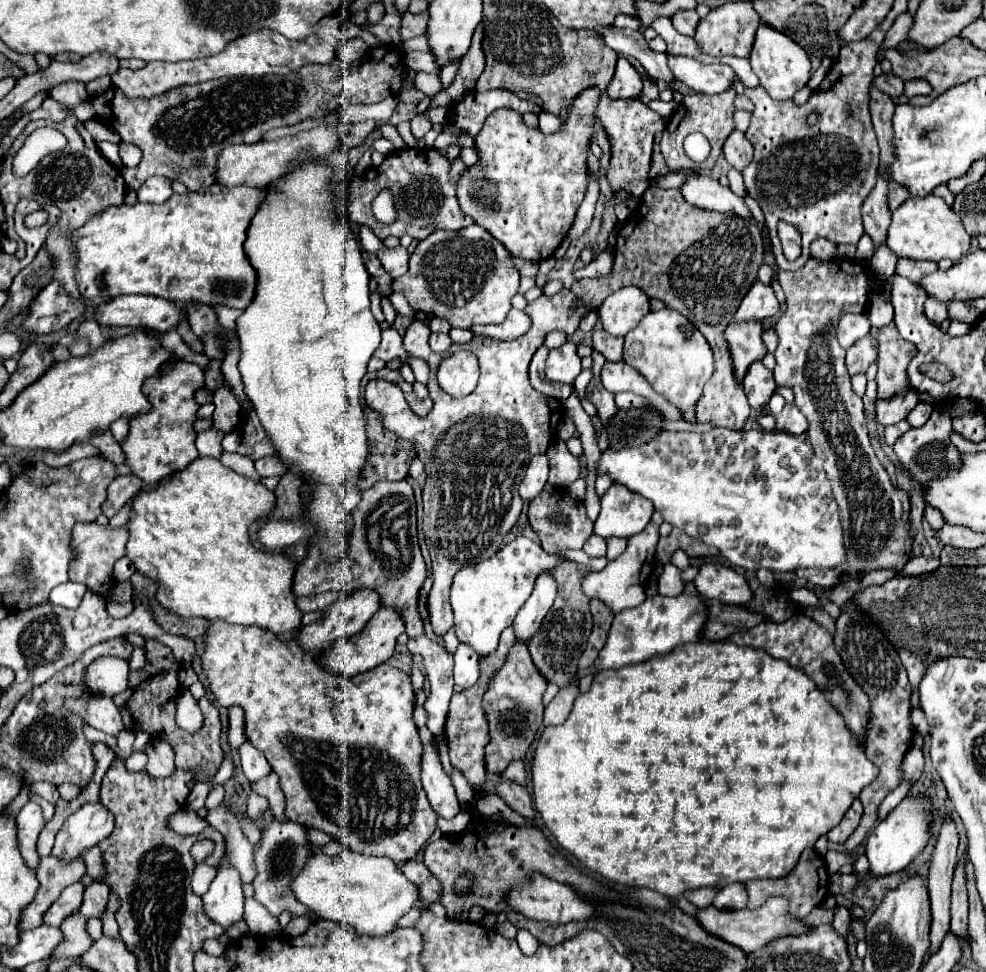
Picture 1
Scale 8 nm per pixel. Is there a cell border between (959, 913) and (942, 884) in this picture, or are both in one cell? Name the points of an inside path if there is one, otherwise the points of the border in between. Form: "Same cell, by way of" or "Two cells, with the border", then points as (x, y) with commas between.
Two cells, with the border (950, 932), (949, 929), (951, 922), (952, 884), (955, 869), (959, 864), (960, 857)

